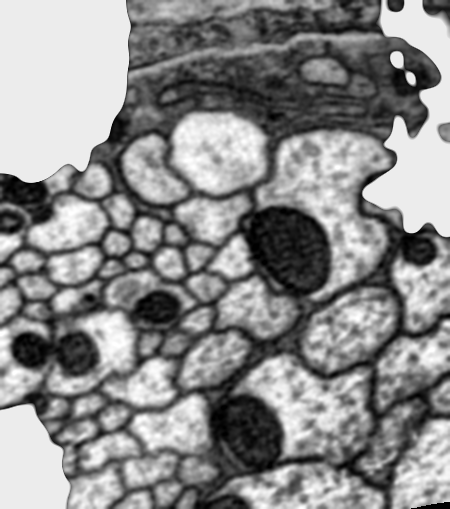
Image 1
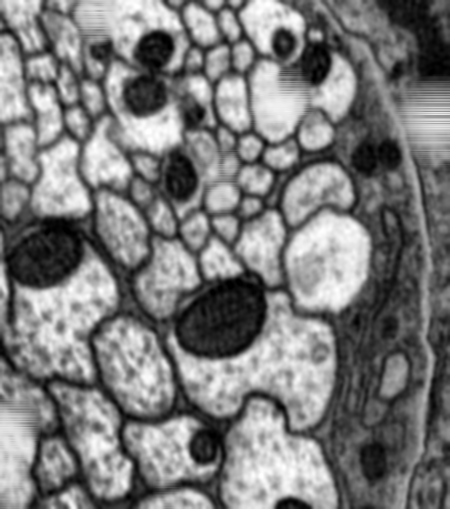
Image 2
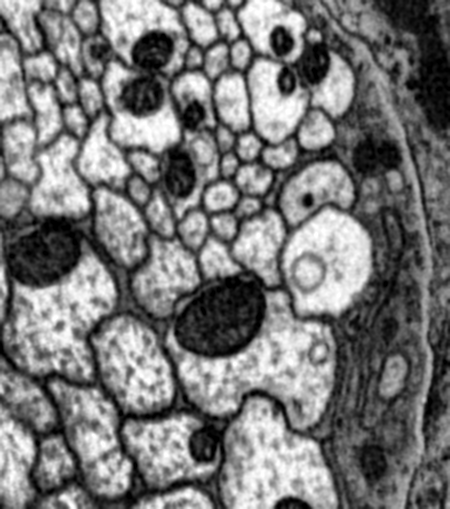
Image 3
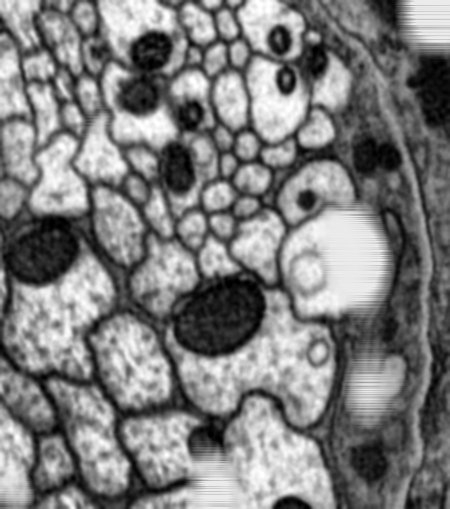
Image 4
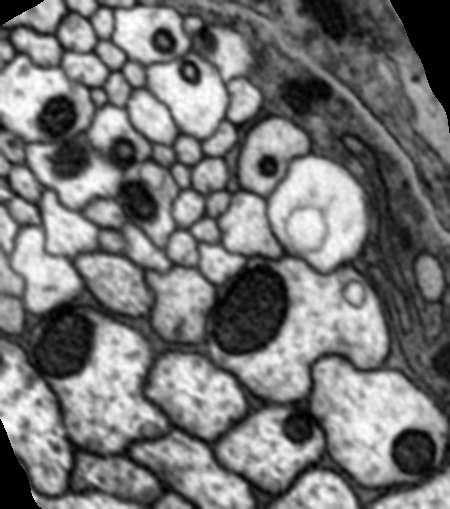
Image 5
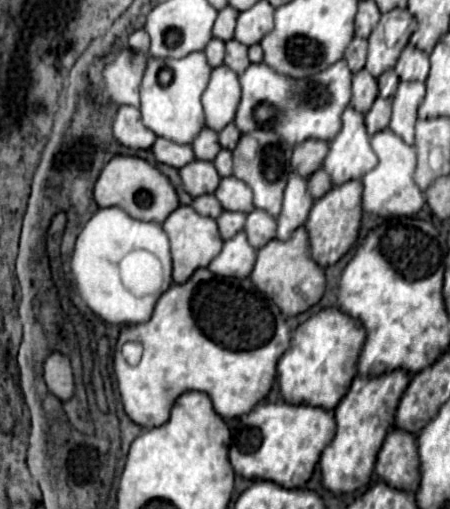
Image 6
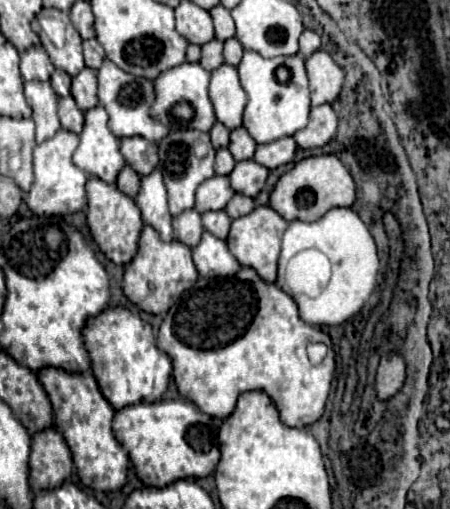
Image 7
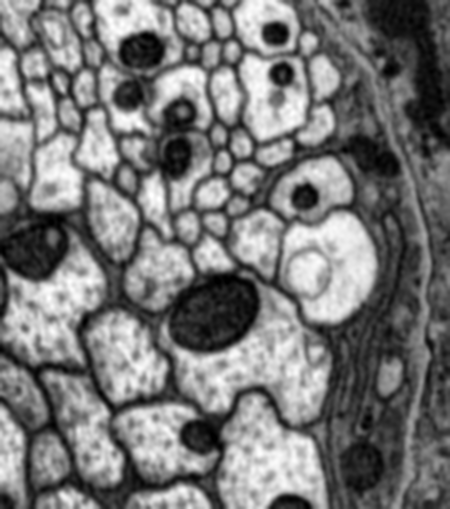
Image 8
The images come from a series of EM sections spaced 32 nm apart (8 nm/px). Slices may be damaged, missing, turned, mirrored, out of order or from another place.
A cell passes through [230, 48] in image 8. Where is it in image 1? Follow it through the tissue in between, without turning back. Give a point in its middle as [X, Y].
[24, 260]

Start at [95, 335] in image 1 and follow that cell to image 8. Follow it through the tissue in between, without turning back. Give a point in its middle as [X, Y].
[125, 97]

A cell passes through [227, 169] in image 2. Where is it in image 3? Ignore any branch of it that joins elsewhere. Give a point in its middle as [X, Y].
[230, 164]

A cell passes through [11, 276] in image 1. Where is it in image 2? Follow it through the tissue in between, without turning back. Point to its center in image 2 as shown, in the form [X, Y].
[232, 31]

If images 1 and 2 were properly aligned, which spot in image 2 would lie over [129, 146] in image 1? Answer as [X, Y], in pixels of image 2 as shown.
[345, 173]

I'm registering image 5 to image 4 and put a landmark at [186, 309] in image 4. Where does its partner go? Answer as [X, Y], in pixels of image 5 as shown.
[218, 321]

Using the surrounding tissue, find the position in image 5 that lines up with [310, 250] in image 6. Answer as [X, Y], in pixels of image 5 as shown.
[148, 293]

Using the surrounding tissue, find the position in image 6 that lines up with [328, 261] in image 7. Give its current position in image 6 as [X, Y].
[121, 261]

